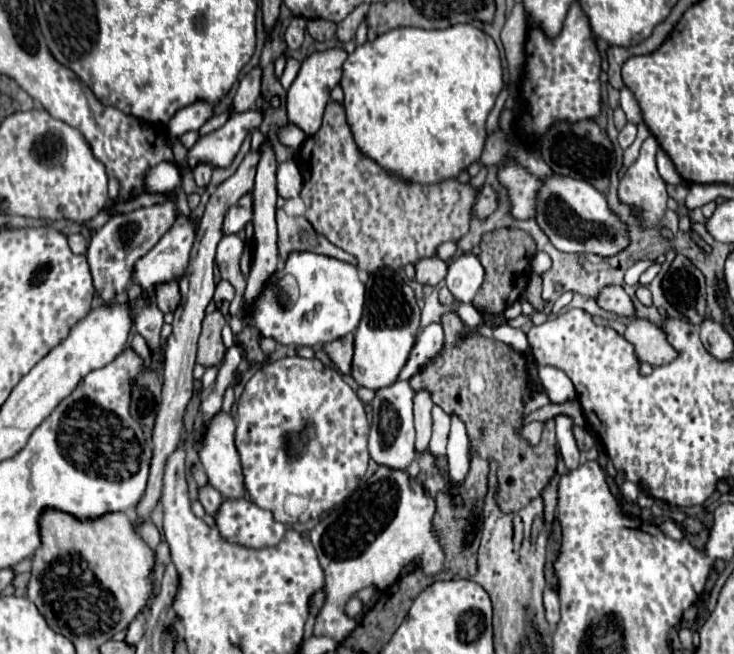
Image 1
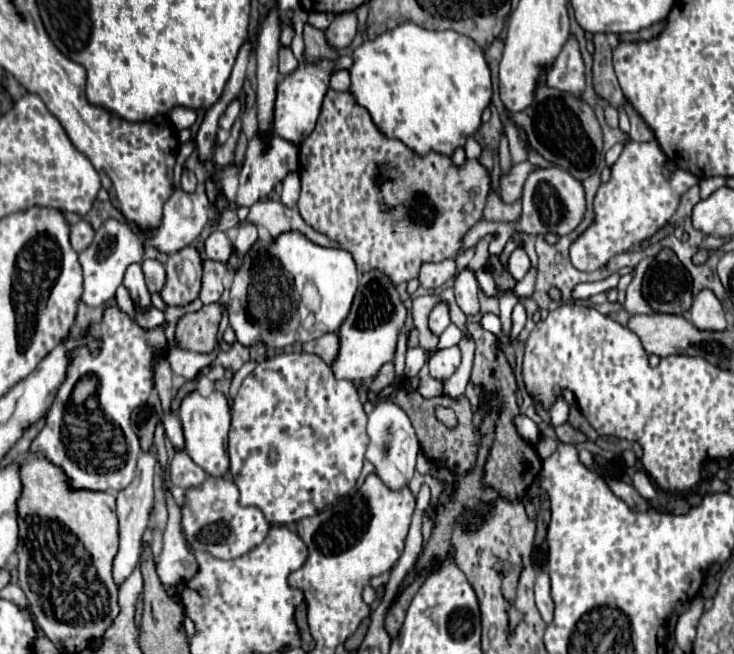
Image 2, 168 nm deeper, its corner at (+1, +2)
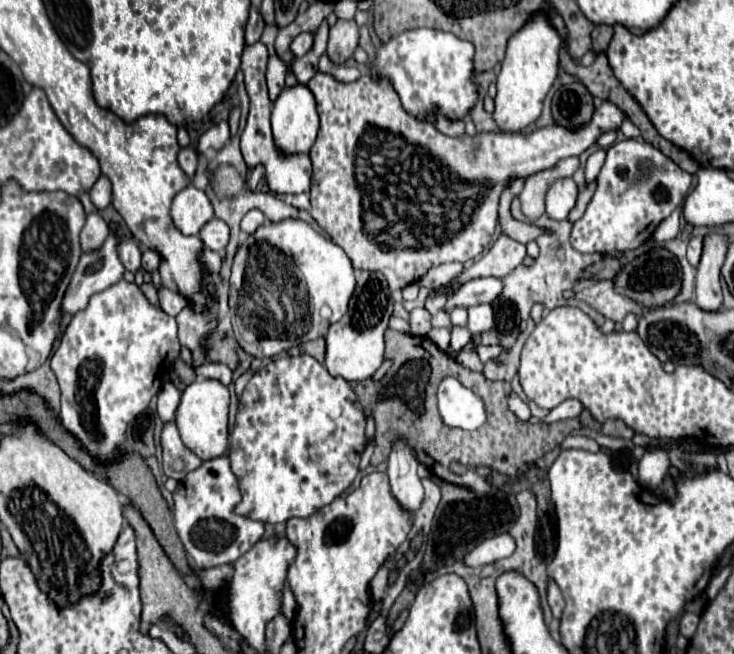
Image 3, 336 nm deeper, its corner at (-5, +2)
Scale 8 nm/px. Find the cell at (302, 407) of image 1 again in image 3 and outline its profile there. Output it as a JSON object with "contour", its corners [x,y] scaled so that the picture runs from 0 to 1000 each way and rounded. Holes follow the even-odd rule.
{"contour":[[[384,543],[371,549],[338,583],[313,662],[311,699],[330,751],[330,769],[322,781],[360,800],[390,800],[398,791],[422,791],[482,739],[499,677],[499,635],[471,580],[452,576],[422,543]]]}

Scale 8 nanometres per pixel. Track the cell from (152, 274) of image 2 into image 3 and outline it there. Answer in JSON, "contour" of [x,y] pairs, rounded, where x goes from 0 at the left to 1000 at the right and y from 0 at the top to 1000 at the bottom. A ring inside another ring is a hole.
{"contour":[[[199,384],[193,390],[193,411],[202,414],[202,417],[210,417],[218,411],[218,393],[213,384]]]}

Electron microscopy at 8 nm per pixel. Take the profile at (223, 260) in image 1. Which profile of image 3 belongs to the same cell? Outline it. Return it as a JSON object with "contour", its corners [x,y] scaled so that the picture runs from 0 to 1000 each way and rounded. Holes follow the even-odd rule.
{"contour":[[[292,332],[275,347],[270,362],[275,365],[278,378],[283,378],[289,384],[297,384],[297,387],[305,387],[305,381],[311,375],[311,365],[313,365],[313,350],[308,347],[308,341],[302,341],[300,335]]]}

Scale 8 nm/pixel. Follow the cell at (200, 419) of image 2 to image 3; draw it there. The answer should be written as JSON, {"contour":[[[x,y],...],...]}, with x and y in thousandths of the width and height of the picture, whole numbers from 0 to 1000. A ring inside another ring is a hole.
{"contour":[[[278,580],[264,583],[248,598],[248,613],[240,628],[240,653],[251,680],[267,693],[275,705],[286,705],[294,699],[305,699],[311,687],[311,622],[313,601],[300,583]]]}

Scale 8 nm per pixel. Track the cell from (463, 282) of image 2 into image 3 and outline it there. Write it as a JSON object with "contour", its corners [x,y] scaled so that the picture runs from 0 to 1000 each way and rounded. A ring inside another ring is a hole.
{"contour":[[[668,466],[638,469],[638,503],[643,509],[659,509],[673,497],[673,476]]]}

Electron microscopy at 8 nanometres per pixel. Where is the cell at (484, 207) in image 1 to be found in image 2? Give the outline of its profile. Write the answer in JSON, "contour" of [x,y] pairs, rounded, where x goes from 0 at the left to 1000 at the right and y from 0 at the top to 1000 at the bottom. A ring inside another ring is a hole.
{"contour":[[[722,246],[706,249],[698,255],[698,261],[692,268],[681,271],[681,283],[684,283],[684,307],[689,310],[700,310],[703,304],[711,301],[711,286],[717,271],[730,258],[730,252],[725,252]]]}

